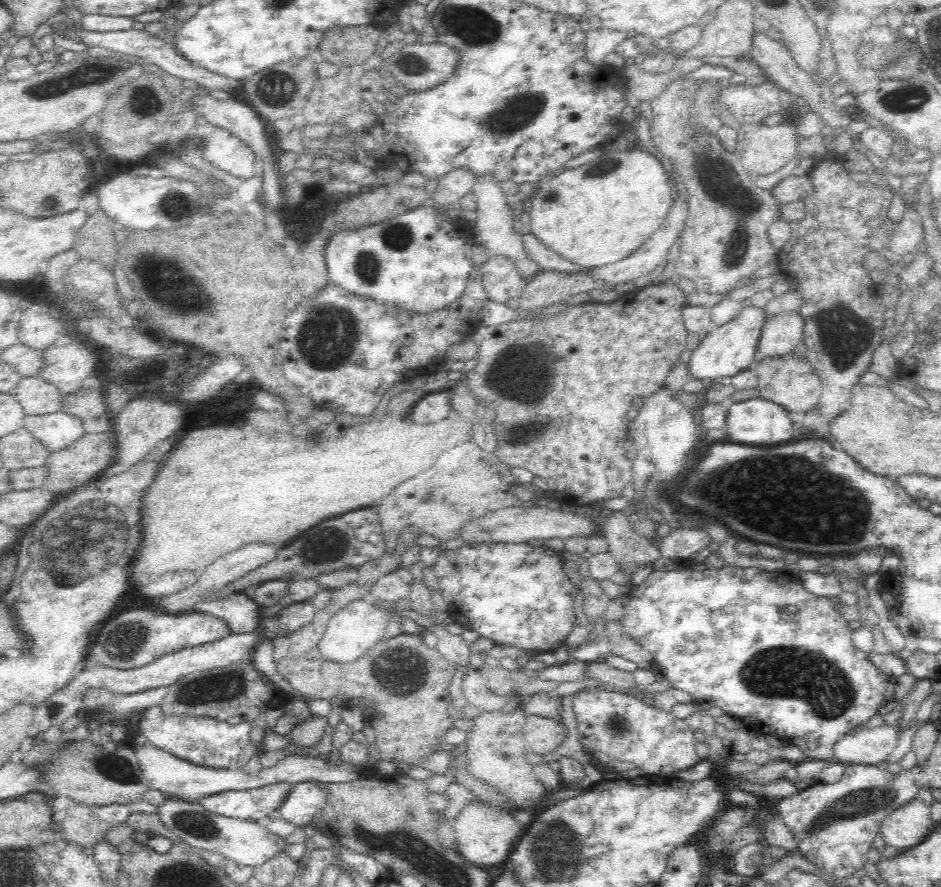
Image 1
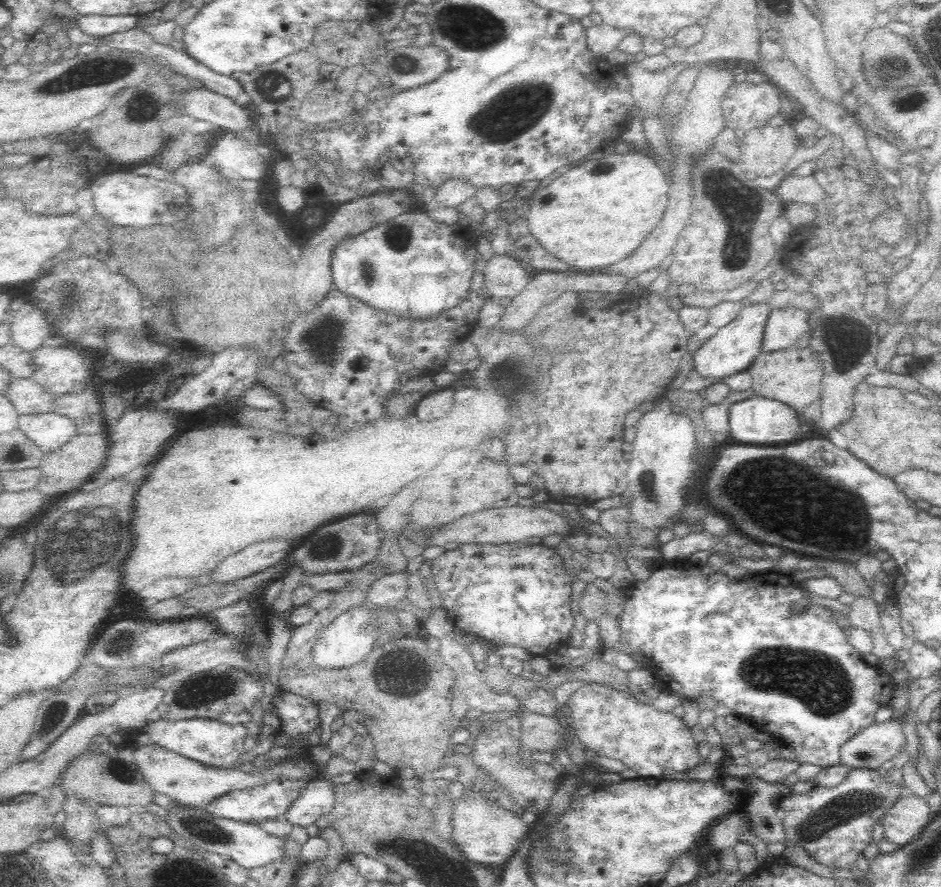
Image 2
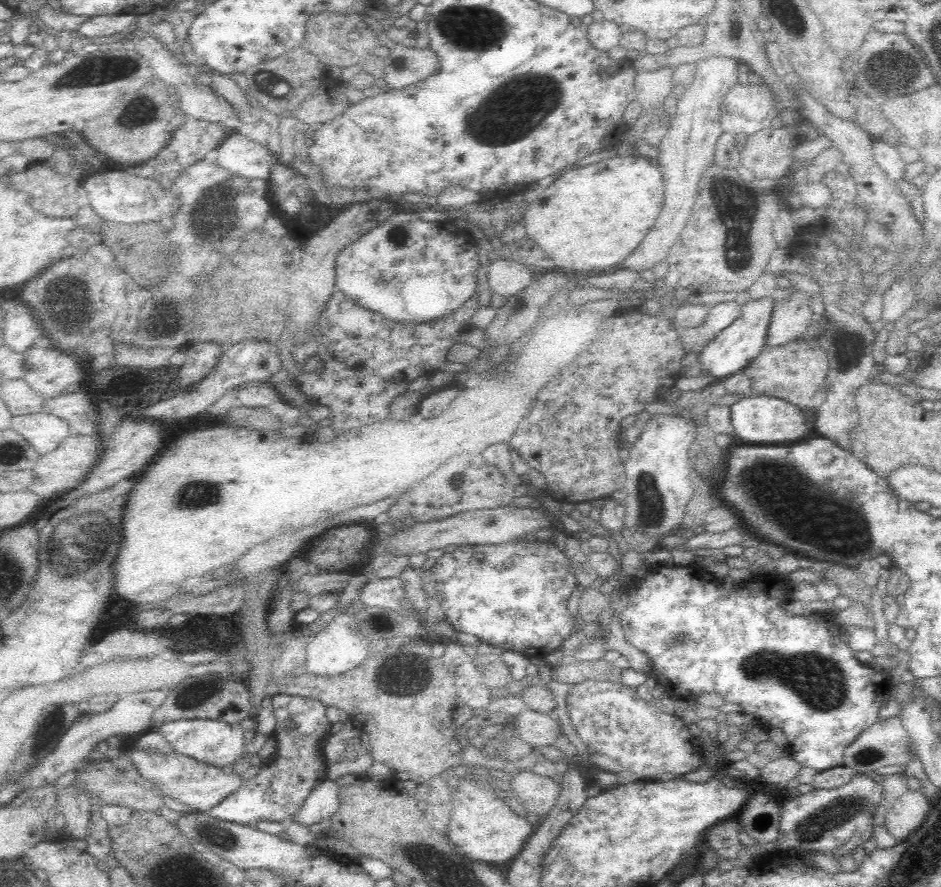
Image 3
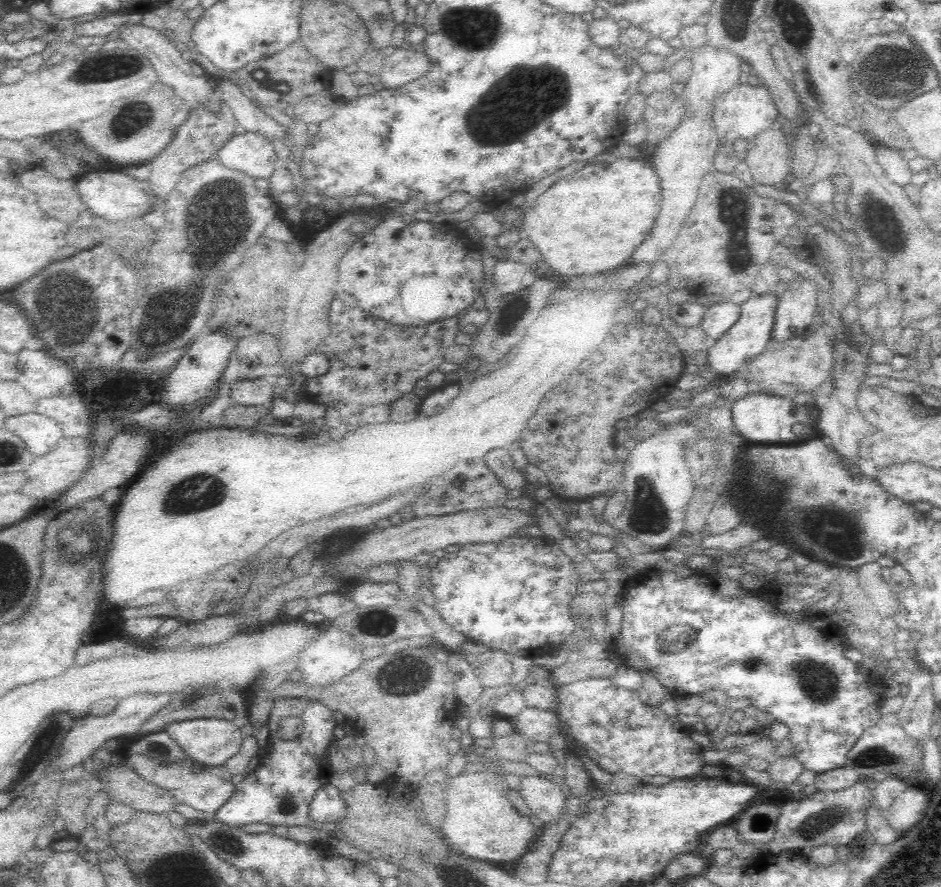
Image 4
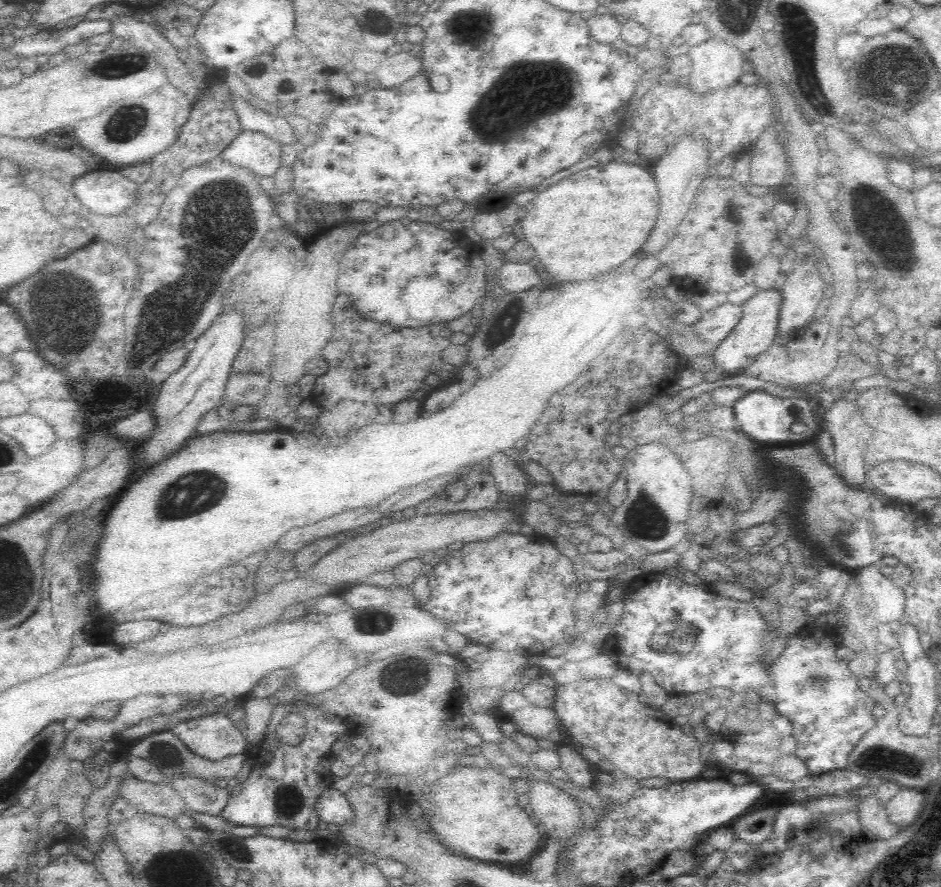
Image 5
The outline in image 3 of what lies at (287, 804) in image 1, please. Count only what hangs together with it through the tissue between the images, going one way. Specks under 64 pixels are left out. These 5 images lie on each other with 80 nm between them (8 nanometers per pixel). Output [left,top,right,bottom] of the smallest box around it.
[297,779,340,827]

